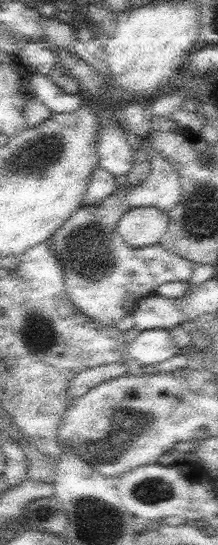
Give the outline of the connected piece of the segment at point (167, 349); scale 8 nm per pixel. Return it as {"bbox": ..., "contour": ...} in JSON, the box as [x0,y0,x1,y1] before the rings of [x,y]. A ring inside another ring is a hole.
{"bbox":[123,330,181,366],"contour":[[[145,330],[139,332],[133,342],[127,344],[123,360],[137,362],[143,366],[157,366],[159,362],[181,354],[181,350],[171,342],[169,330]]]}

